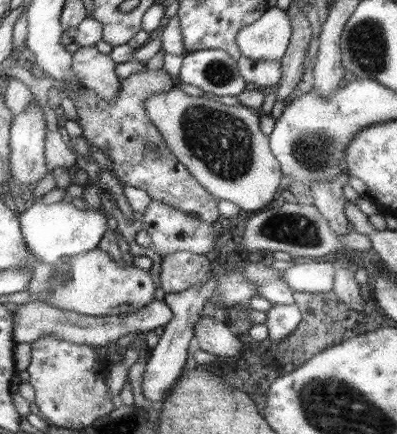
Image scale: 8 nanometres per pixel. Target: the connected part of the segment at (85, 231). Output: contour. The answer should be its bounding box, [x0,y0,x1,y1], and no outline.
[18,200,106,265]

